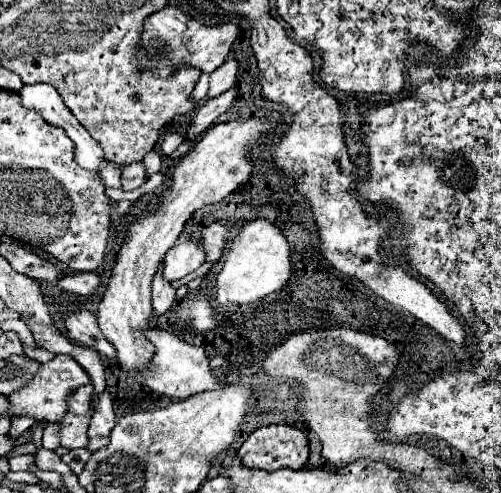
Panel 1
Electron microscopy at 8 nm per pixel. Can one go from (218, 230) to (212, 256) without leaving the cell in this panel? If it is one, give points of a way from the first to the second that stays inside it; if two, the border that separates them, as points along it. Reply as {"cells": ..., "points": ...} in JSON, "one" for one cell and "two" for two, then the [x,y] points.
{"cells":"one","points":[[213,243]]}

